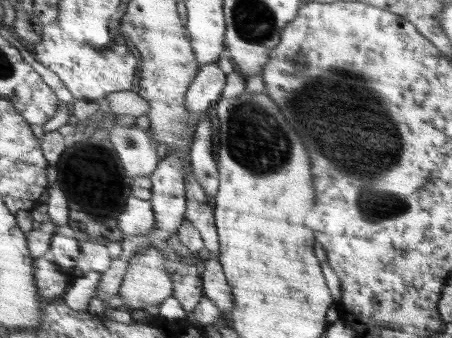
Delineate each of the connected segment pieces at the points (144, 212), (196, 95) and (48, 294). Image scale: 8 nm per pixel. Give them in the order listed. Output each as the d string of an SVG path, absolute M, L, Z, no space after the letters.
M132 195L128 198L124 212L118 220L119 229L125 235L148 234L155 225L154 211L149 200L140 200Z
M208 63L200 67L191 88L187 90L185 102L188 114L200 116L221 98L227 75L218 63Z
M48 255L35 258L35 278L37 291L41 299L60 301L60 294L66 292L68 280L62 272L58 272L57 264L52 264Z

